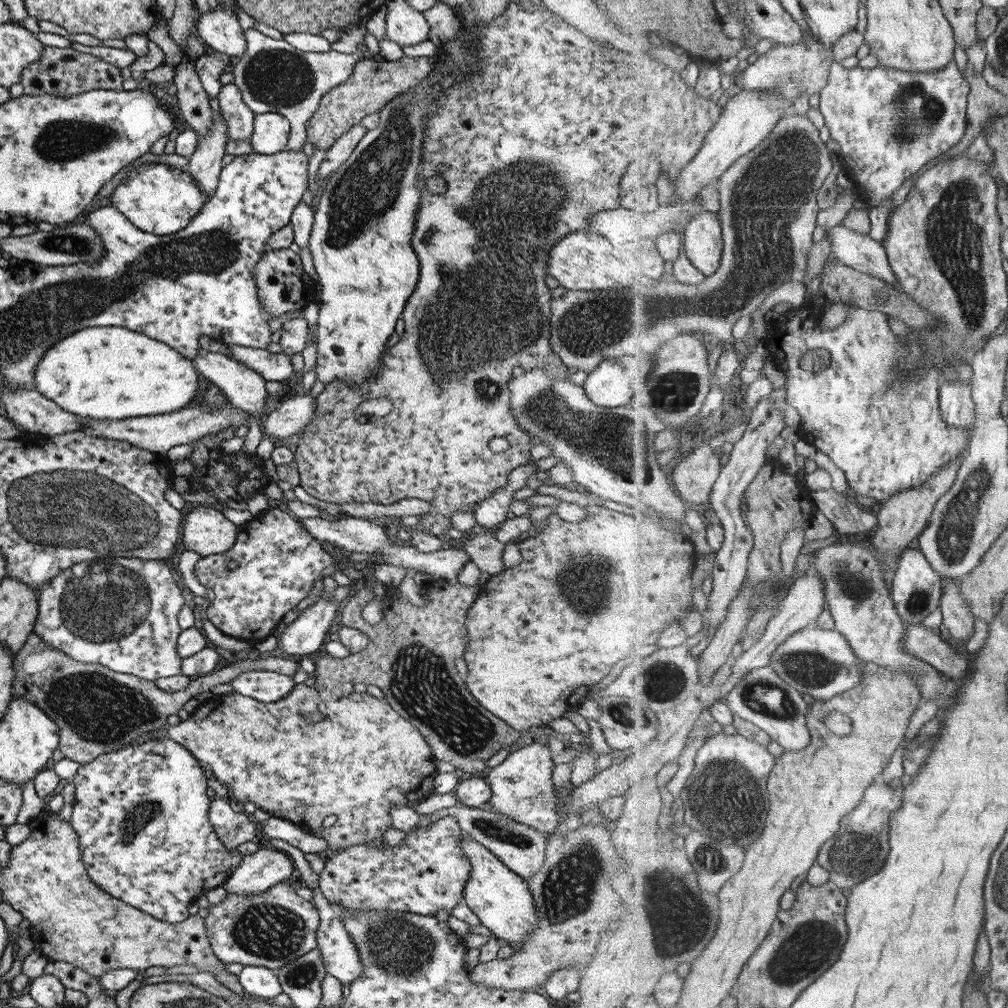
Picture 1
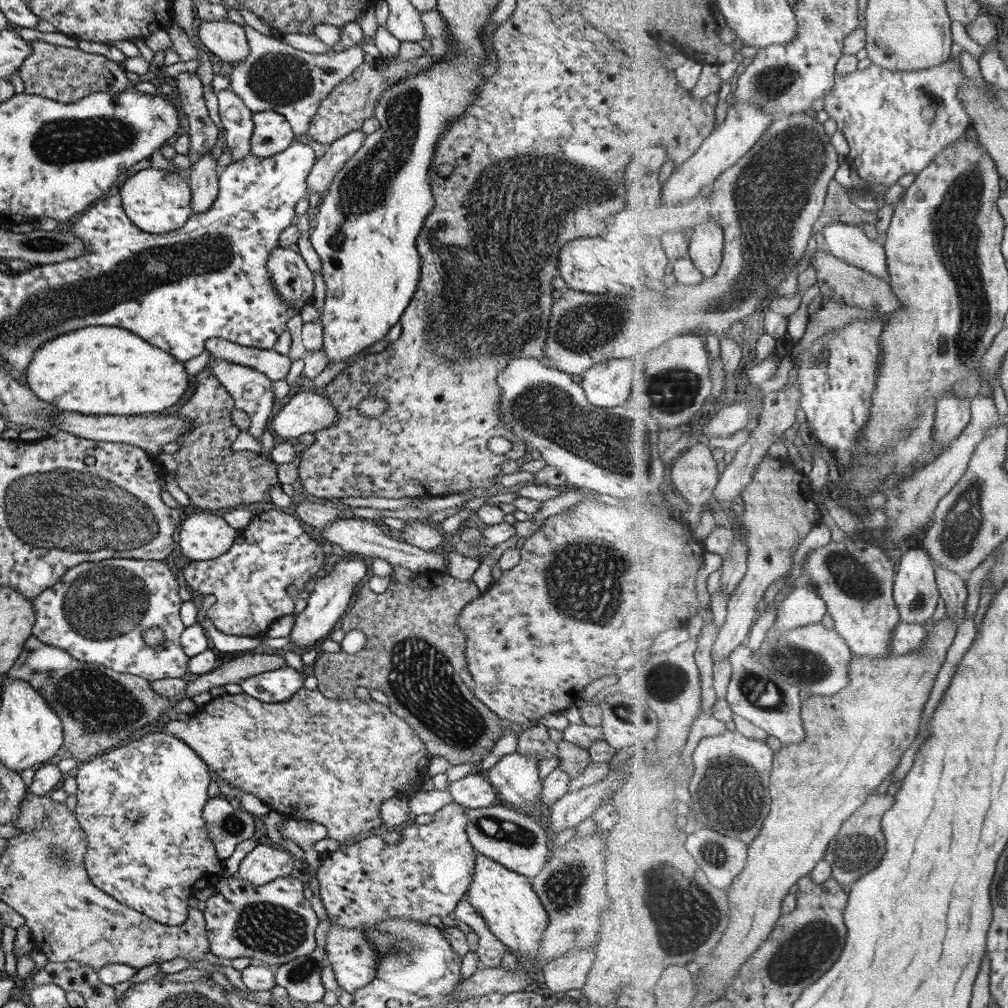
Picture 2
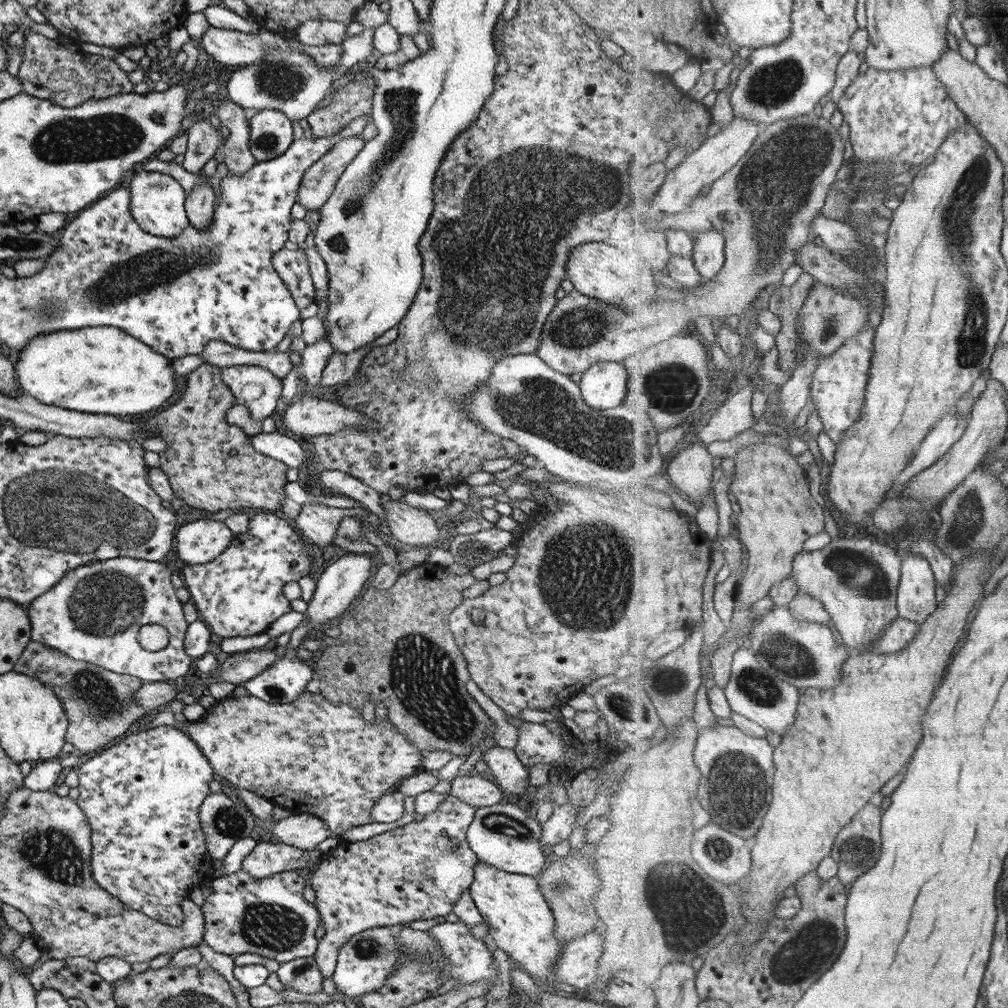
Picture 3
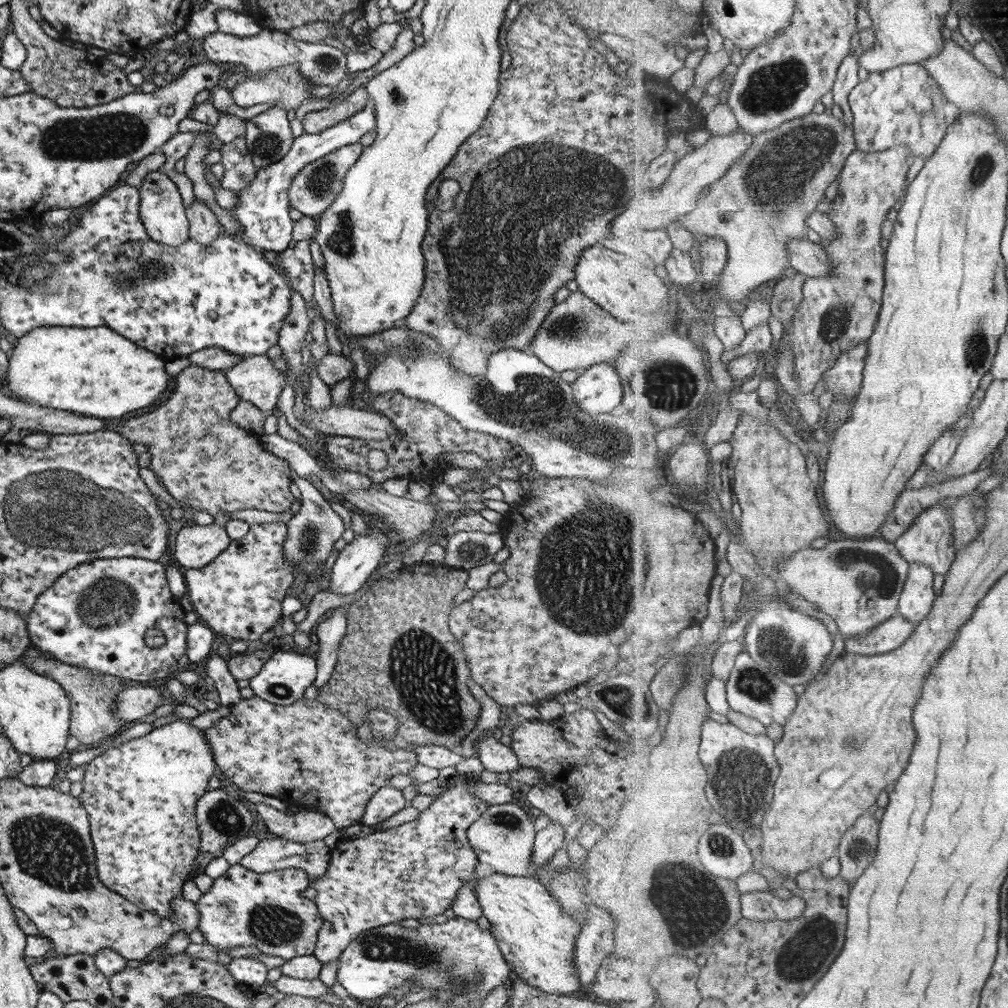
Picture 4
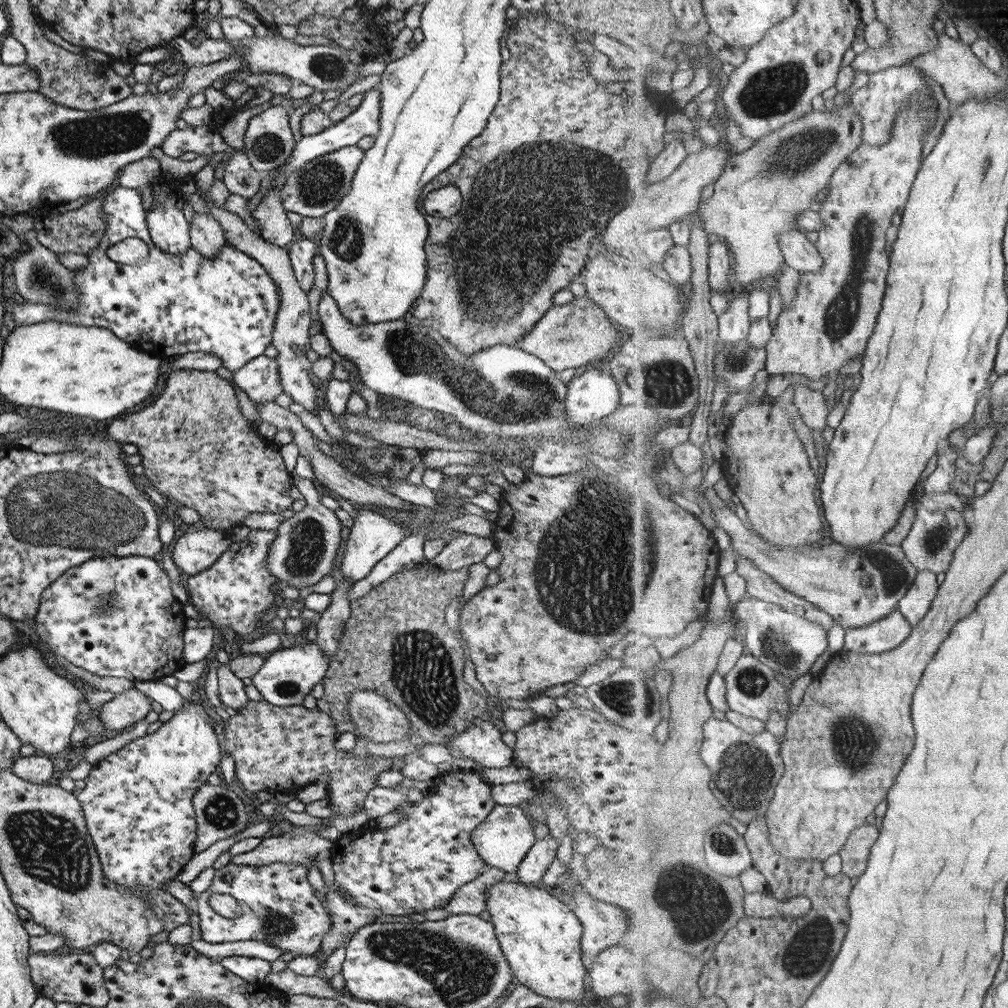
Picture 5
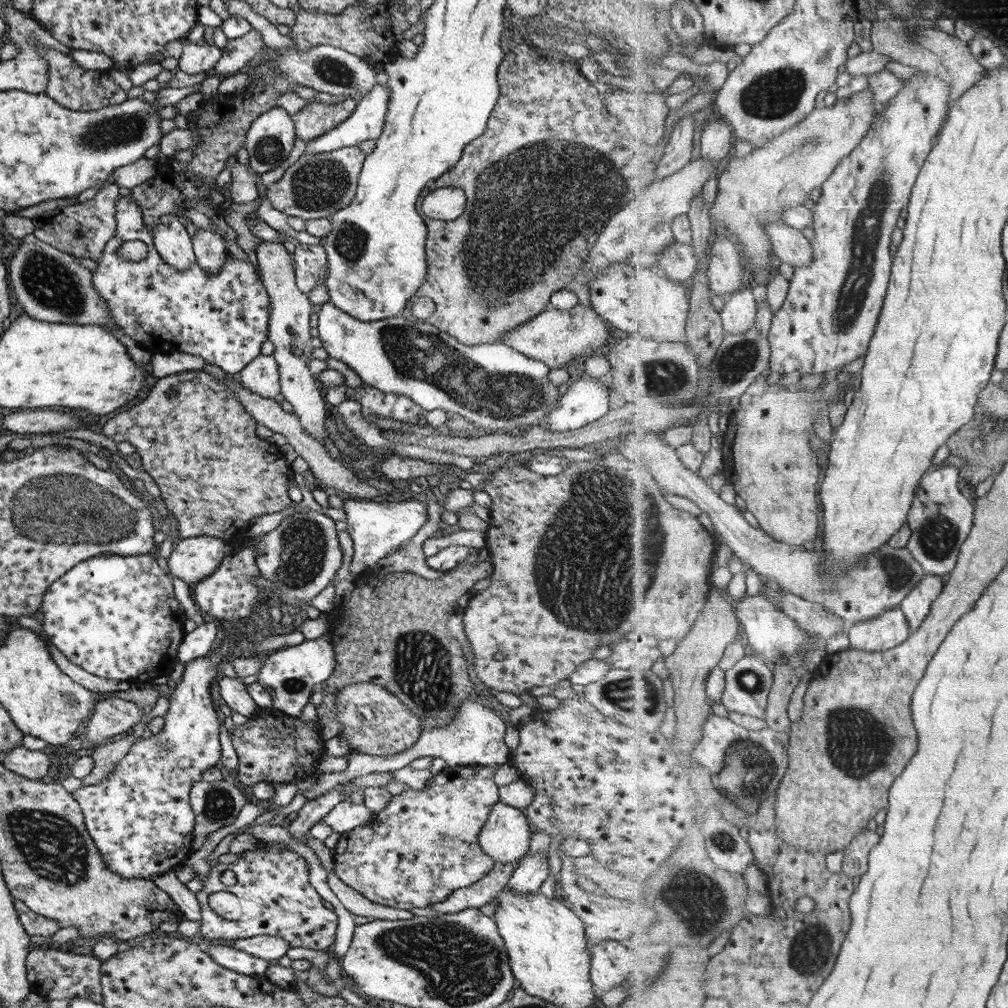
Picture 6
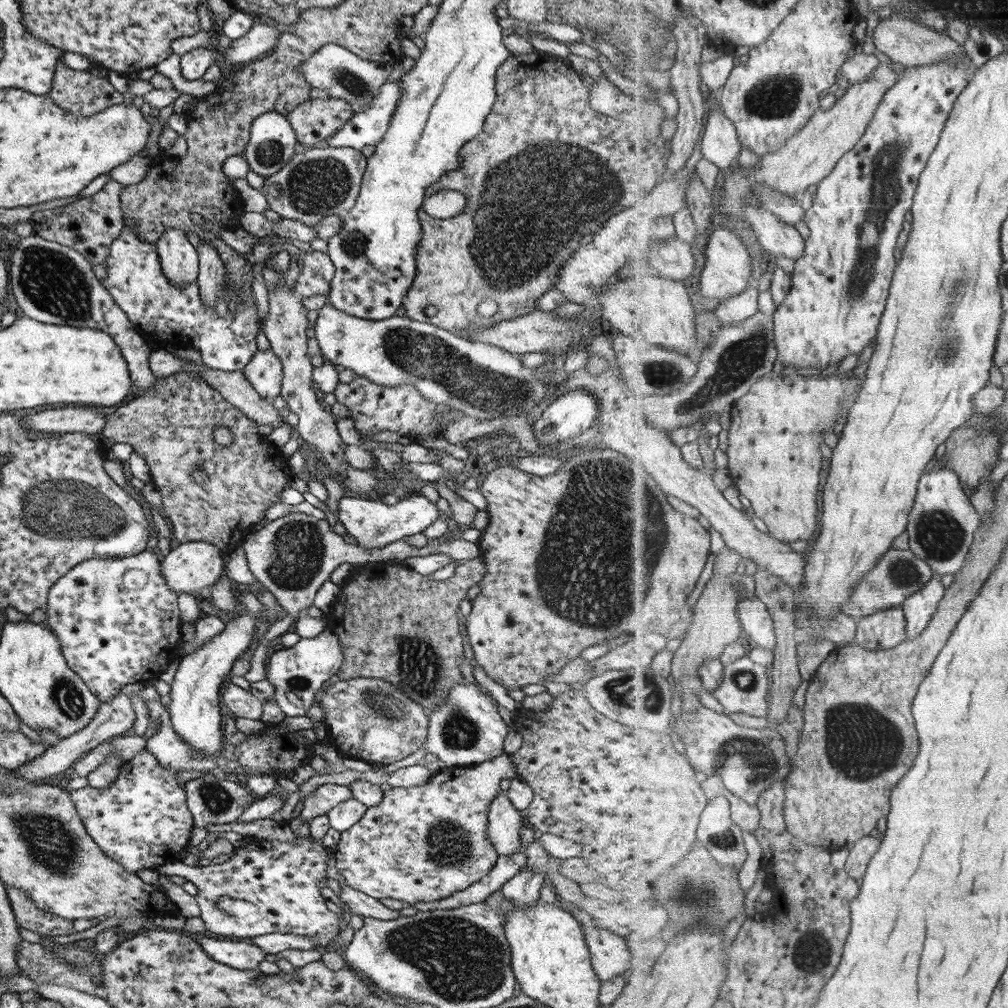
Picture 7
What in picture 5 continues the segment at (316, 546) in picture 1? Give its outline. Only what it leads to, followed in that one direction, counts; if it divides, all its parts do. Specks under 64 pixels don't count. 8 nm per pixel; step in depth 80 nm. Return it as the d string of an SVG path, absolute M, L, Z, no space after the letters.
M250 529L245 540L231 542L209 568L197 574L187 574L187 602L192 604L202 618L210 620L207 622L212 622L218 628L232 628L241 636L257 636L257 630L262 625L259 614L267 612L269 606L275 606L273 599L277 592L271 584L279 584L266 569L266 556L275 531Z

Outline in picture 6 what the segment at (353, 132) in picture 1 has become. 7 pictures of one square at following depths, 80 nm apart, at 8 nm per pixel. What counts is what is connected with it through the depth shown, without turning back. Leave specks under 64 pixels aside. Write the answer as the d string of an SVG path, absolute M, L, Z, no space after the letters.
M343 147L329 152L300 155L297 161L287 167L279 180L264 188L264 196L271 206L287 216L301 218L307 222L312 219L329 218L331 214L345 208L352 201L357 188L357 177L364 161L364 154L355 147Z

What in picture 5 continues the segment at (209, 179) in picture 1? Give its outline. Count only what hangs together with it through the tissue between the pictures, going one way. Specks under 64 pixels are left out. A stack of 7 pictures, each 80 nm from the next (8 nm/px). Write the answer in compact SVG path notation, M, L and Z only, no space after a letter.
M196 212L188 226L188 238L191 248L207 259L215 257L225 243L223 232L212 216Z

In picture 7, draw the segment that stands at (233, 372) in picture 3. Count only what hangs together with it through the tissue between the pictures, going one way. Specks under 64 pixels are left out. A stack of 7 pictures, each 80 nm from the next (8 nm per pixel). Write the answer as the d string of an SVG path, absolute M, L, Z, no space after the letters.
M270 348L257 349L252 357L241 371L243 378L263 400L271 401L280 393L281 362Z

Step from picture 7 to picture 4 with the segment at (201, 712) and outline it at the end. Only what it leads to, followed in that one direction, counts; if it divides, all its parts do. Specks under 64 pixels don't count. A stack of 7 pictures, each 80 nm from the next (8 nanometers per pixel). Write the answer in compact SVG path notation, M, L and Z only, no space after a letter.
M181 719L163 724L159 728L152 729L145 736L140 738L133 738L119 747L107 749L99 753L87 765L83 766L83 778L81 780L81 793L77 796L77 800L85 809L88 816L88 825L90 840L94 850L94 859L96 864L96 873L101 884L109 890L114 890L120 897L125 898L126 901L132 902L141 910L149 911L154 916L172 917L170 912L170 900L175 897L181 897L181 886L183 882L192 879L194 868L192 868L193 861L196 861L196 856L201 854L199 847L199 833L197 830L197 823L194 817L194 806L196 800L207 790L207 782L215 772L215 762L211 750L205 741L205 736L201 734L199 728L191 726L187 720Z

